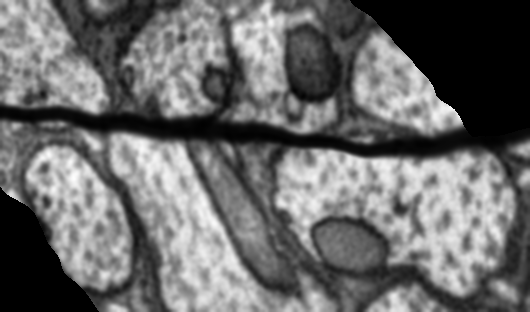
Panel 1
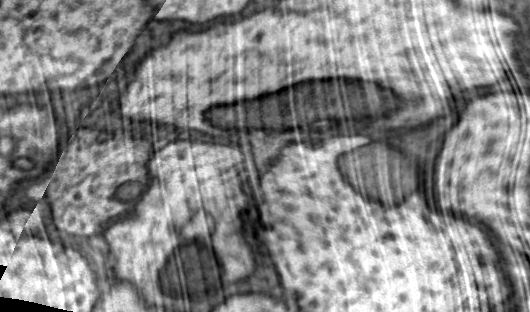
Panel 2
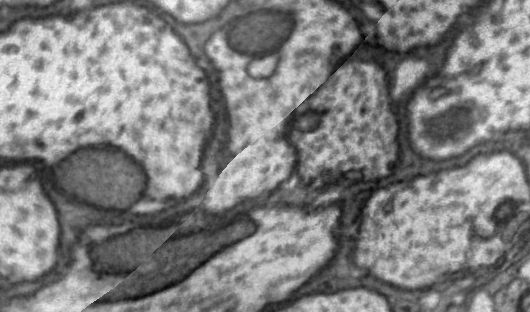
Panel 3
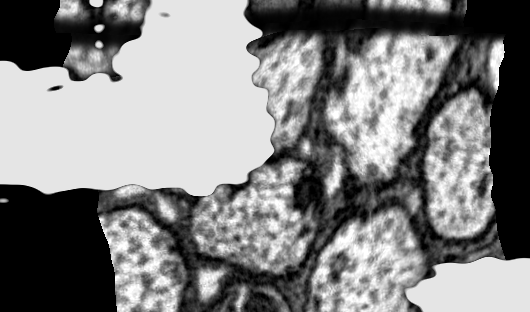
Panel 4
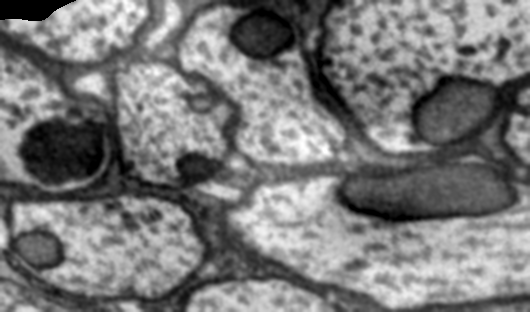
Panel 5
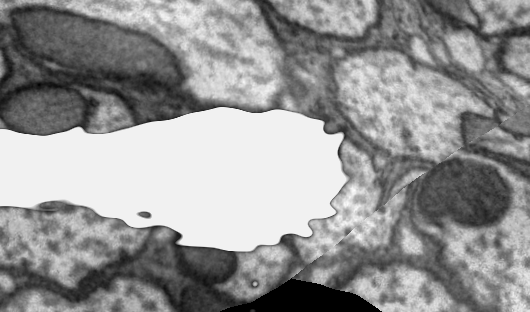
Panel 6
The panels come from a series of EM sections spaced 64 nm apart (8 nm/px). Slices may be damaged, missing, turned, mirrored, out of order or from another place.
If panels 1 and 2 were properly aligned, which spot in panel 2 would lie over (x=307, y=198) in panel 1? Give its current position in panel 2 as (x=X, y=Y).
(x=301, y=168)

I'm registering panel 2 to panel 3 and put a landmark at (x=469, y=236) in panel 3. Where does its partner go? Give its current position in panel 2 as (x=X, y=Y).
(x=33, y=16)

